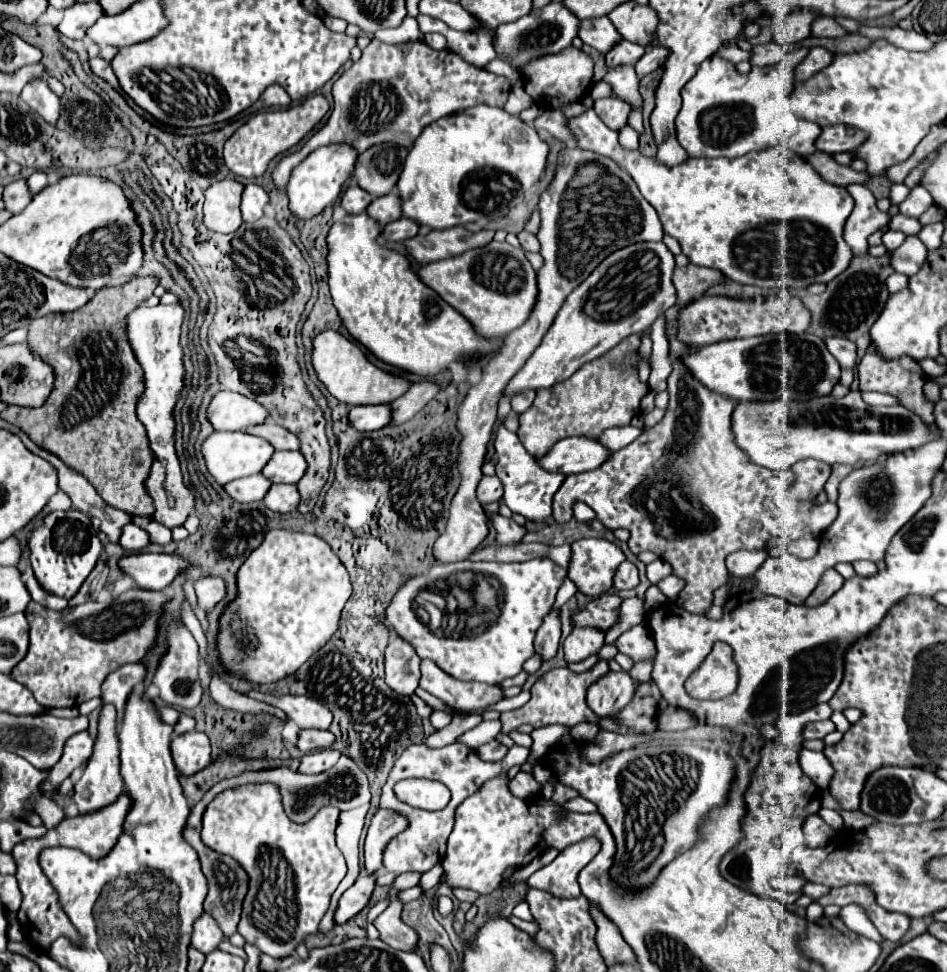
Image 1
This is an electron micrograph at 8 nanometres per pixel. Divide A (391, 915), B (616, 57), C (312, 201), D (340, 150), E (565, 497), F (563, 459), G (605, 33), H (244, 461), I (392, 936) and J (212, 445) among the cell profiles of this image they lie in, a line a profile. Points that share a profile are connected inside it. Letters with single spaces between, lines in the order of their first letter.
A I
B
C D
E
F
G
H J

